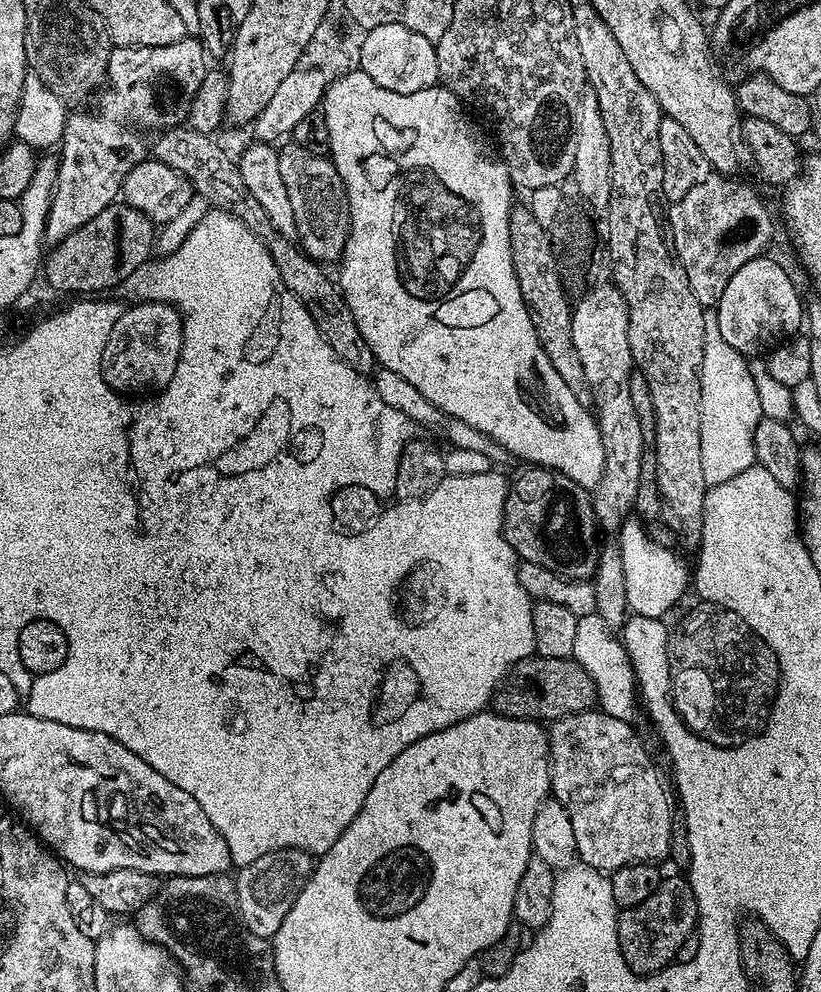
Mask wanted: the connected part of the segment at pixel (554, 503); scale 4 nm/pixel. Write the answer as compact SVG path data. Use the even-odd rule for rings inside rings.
M528 466L509 483L508 497L504 507L504 537L516 552L520 560L534 562L538 566L546 566L557 575L570 580L591 581L596 575L598 558L602 547L596 541L598 521L592 508L592 496L589 489L578 486L570 478L552 471L551 468Z

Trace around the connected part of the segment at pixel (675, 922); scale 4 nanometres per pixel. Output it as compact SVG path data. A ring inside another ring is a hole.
M683 875L661 879L658 890L654 890L646 902L623 909L616 918L622 958L626 958L626 966L630 966L632 972L641 976L660 972L673 963L683 950L688 935L691 932L693 935L697 928L696 895Z

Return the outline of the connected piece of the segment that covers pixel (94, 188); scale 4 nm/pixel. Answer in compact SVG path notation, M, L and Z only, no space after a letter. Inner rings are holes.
M196 38L153 48L113 47L108 59L108 89L101 94L96 112L73 111L65 122L64 136L58 145L56 189L44 218L45 245L62 243L78 226L117 203L126 174L146 159L146 144L140 141L136 128L181 127L187 121L204 74L209 71L207 62L204 46Z

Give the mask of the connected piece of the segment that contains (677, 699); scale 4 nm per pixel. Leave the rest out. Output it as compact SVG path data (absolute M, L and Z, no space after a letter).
M700 602L700 605L681 622L680 629L671 633L668 648L672 704L676 708L676 713L680 715L680 719L684 721L685 726L689 730L701 736L706 742L718 745L719 748L736 748L742 742L746 742L750 737L756 735L764 727L764 723L767 722L768 716L772 712L772 704L776 700L776 691L780 688L778 658L772 653L770 646L766 646L763 638L756 635L754 630L750 630L750 626L746 626L746 622L742 622L742 618L738 618L738 614L734 614L717 604Z

